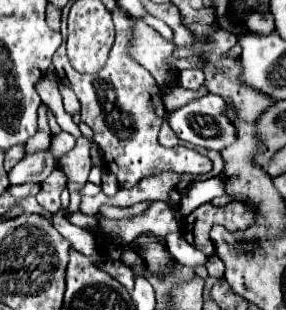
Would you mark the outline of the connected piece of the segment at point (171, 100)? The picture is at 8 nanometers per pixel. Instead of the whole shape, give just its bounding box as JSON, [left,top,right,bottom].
[163,85,207,111]

